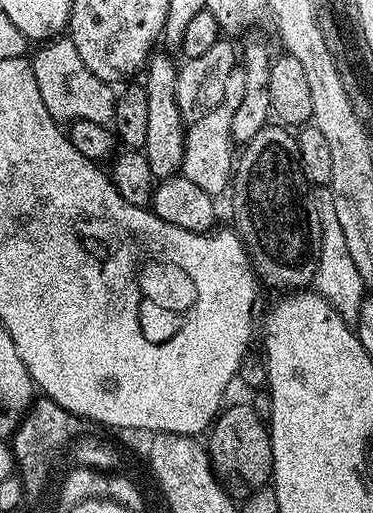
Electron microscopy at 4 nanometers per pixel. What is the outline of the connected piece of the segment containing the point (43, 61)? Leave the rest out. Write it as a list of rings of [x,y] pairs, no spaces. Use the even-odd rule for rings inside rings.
[[[60,37],[40,46],[31,59],[39,93],[47,111],[59,123],[85,120],[110,124],[114,115],[116,92],[106,81],[99,79],[79,56],[72,40]]]

